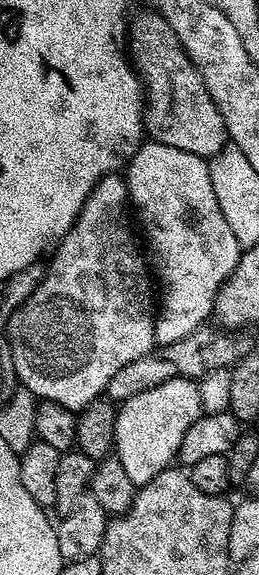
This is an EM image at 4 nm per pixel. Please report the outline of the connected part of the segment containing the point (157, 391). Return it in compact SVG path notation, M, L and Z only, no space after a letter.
M183 376L168 378L168 382L160 382L160 386L152 386L152 390L143 390L117 405L113 455L136 486L152 482L156 474L175 463L188 426L202 415L197 383Z

